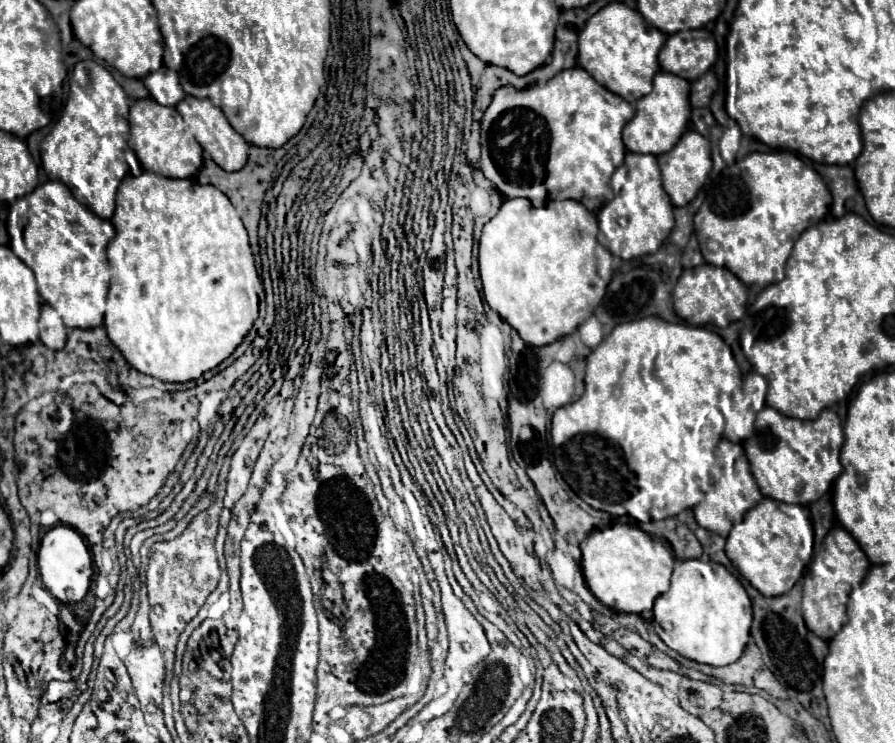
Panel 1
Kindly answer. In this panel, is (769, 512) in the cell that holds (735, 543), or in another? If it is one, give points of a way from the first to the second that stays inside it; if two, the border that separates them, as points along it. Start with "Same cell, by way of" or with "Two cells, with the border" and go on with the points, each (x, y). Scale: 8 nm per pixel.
Same cell, by way of (733, 541), (758, 514)

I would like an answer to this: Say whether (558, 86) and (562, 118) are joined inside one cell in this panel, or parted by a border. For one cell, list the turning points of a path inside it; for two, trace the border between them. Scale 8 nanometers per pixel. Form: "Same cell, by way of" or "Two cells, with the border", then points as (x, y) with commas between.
Same cell, by way of (562, 101)

